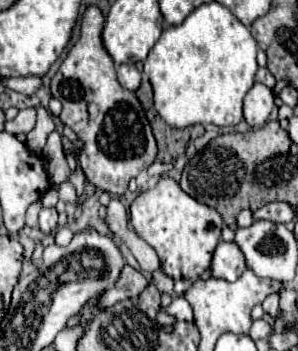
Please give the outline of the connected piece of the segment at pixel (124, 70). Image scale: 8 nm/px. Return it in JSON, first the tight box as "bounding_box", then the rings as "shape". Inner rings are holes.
{"bounding_box":[118,63,140,91],"shape":[[[126,63],[126,65],[120,65],[118,67],[118,81],[124,89],[128,91],[136,91],[140,87],[140,73],[134,65]]]}

